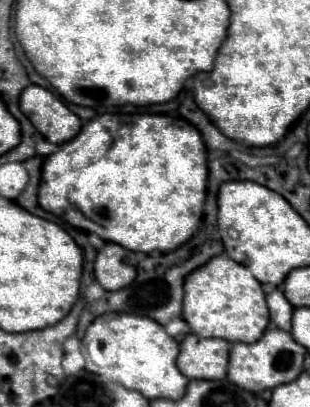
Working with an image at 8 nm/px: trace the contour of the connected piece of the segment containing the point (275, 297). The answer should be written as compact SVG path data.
M275 289L273 293L267 295L267 305L271 313L271 321L285 331L291 331L291 315L293 315L293 305L283 295L283 289Z

